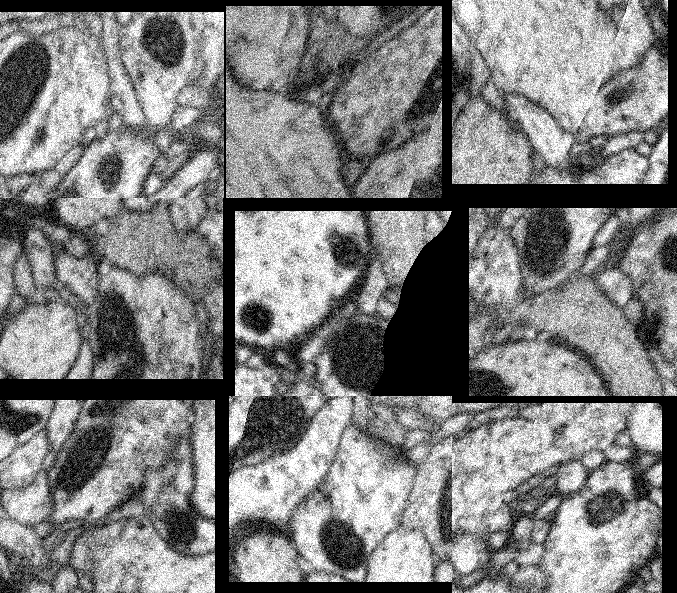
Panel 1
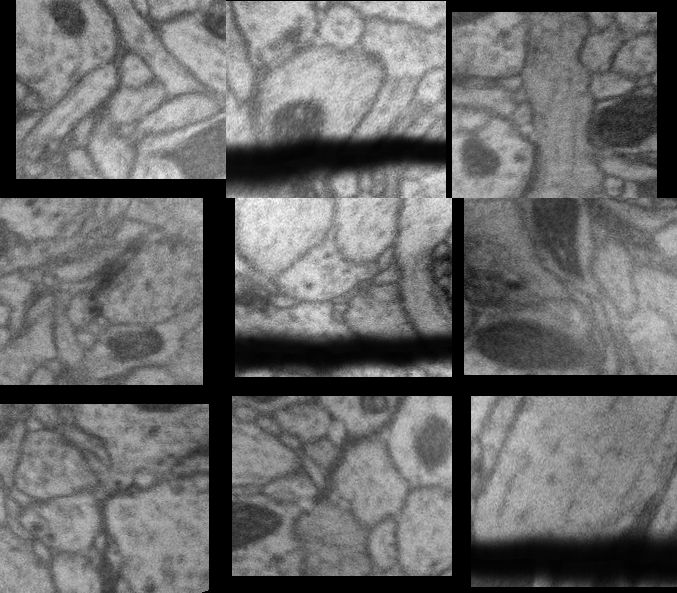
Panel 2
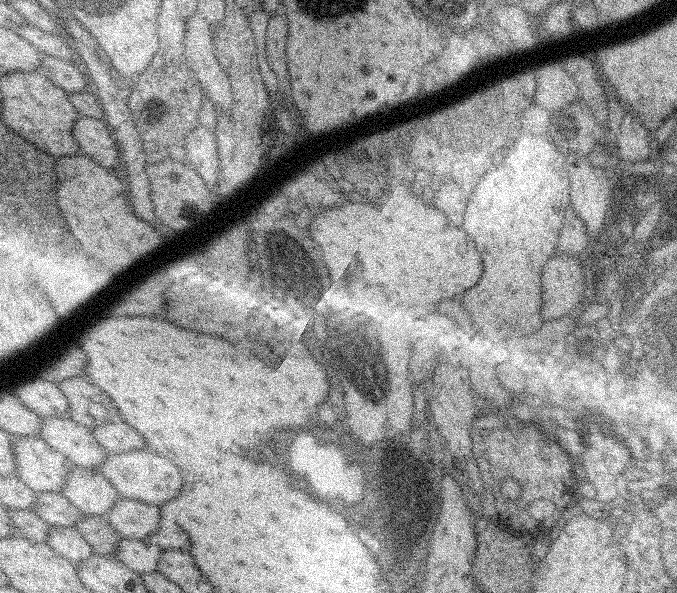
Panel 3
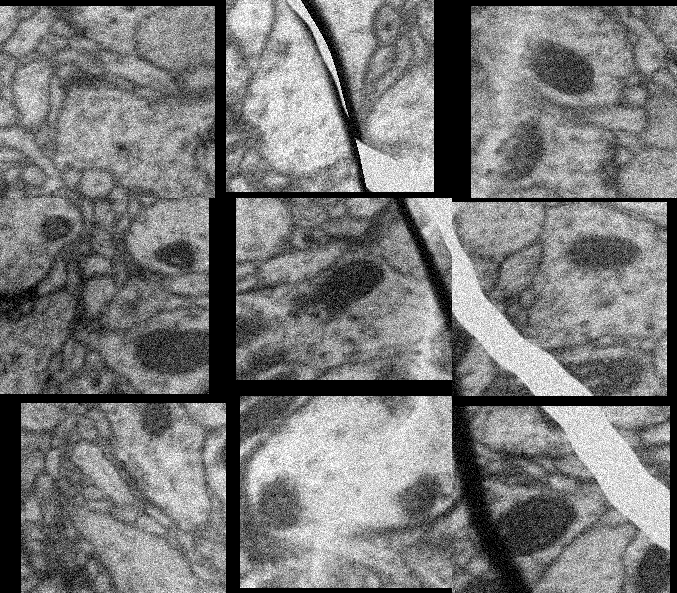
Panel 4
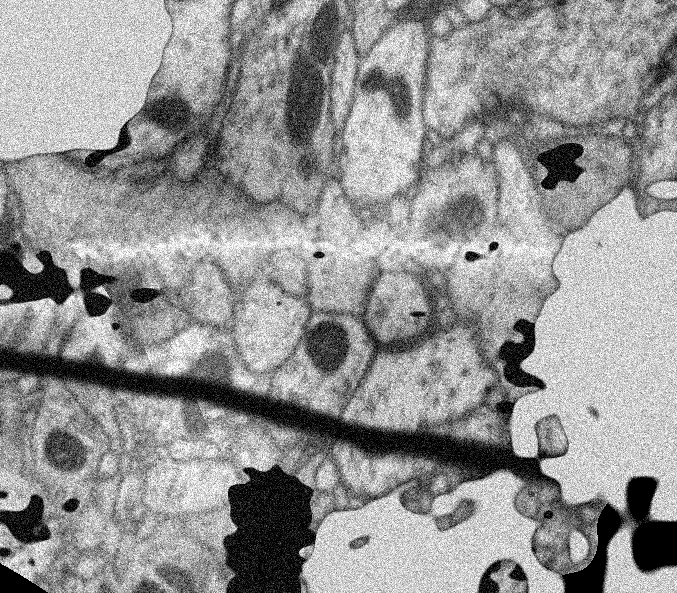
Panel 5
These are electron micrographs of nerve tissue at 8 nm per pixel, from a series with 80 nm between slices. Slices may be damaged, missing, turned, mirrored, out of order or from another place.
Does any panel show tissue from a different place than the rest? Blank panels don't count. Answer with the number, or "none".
3

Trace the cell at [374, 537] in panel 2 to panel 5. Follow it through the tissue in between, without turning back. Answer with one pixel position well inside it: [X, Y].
[290, 271]

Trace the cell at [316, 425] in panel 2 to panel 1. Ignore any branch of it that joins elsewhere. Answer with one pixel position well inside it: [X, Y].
[38, 247]

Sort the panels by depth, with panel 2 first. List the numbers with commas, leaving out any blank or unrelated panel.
2, 5, 1, 4

